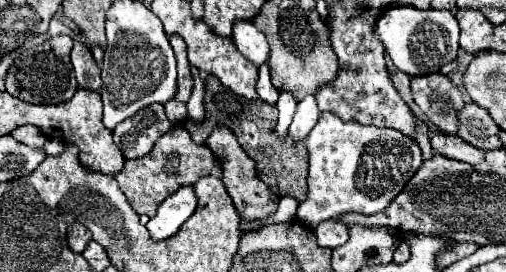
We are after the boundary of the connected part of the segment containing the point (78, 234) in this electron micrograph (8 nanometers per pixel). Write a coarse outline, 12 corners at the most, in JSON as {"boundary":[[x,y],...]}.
{"boundary":[[81,223],[69,225],[71,251],[83,253],[91,231]]}

